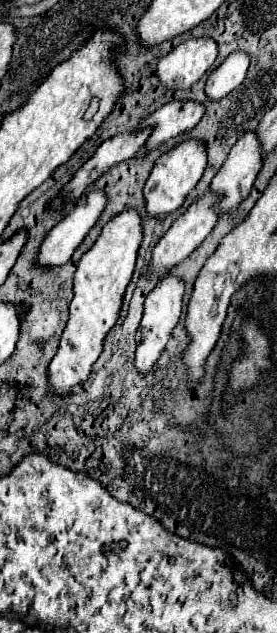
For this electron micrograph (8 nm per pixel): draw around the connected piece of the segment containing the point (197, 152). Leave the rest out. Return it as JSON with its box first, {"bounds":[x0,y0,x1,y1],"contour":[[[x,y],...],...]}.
{"bounds":[144,137,208,217],"contour":[[[194,137],[182,141],[180,145],[168,149],[166,153],[162,153],[162,157],[158,157],[158,161],[152,167],[152,173],[146,181],[144,187],[144,197],[146,197],[146,209],[150,215],[162,217],[172,213],[174,209],[178,209],[186,195],[190,193],[190,189],[194,189],[194,185],[200,181],[206,165],[208,165],[208,157],[206,157],[206,143],[198,141]]]}

